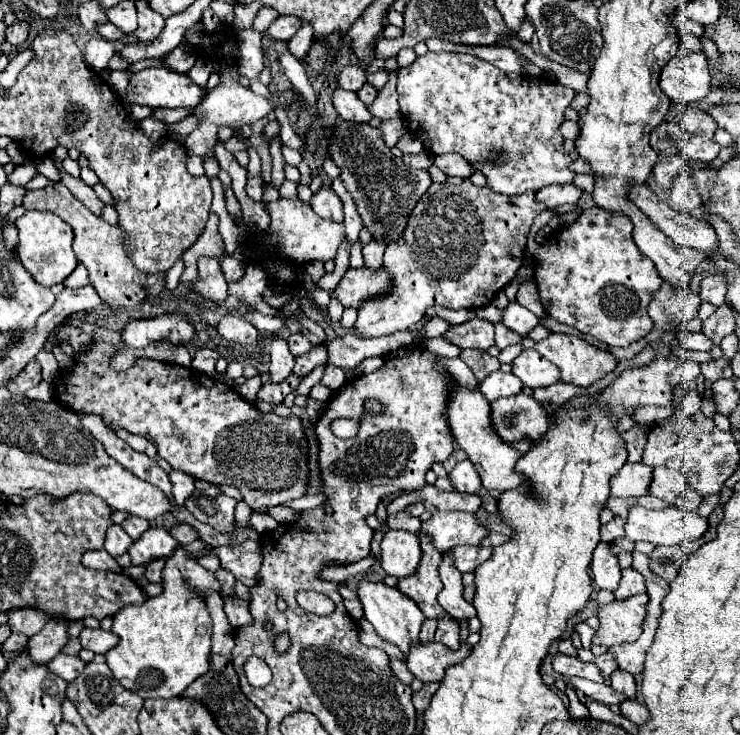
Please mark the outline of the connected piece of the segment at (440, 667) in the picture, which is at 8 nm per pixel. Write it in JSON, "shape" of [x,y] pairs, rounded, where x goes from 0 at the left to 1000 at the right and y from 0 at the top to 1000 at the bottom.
{"shape":[[[626,871],[626,879],[618,887],[607,887],[599,876],[588,873],[566,873],[555,876],[550,890],[550,909],[558,920],[564,920],[569,928],[596,928],[601,920],[601,909],[607,909],[612,901],[623,901],[634,893],[636,879]]]}

